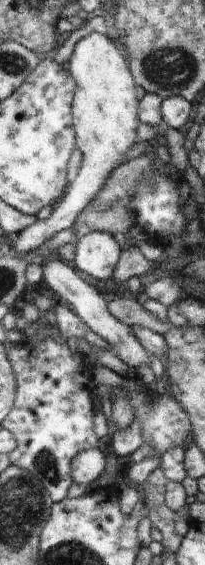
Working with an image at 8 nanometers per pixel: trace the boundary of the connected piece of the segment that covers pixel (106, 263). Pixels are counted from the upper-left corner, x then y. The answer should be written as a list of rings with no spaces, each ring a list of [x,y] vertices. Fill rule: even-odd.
[[[100,230],[83,232],[75,247],[74,267],[100,281],[112,279],[123,255],[114,235]]]

